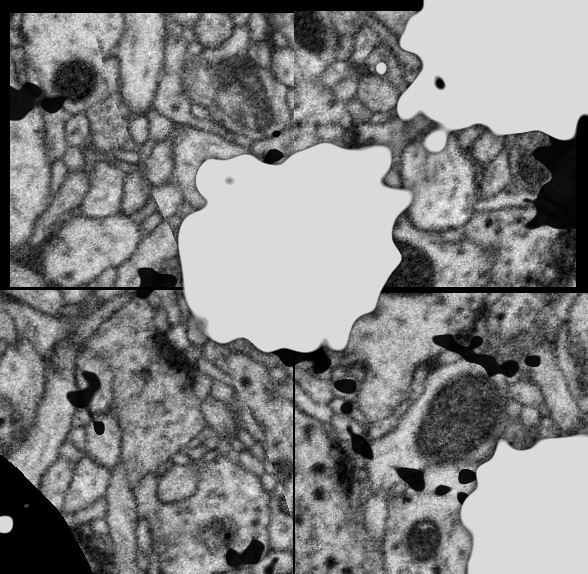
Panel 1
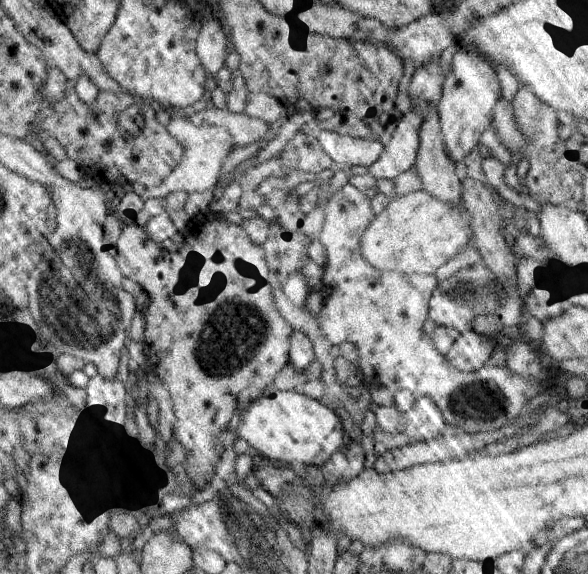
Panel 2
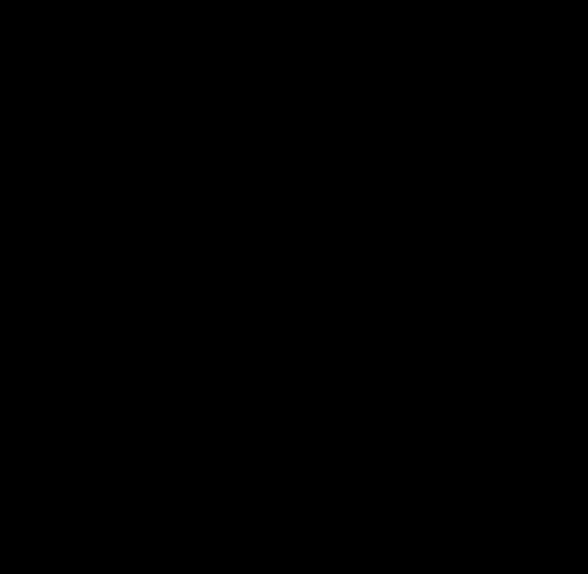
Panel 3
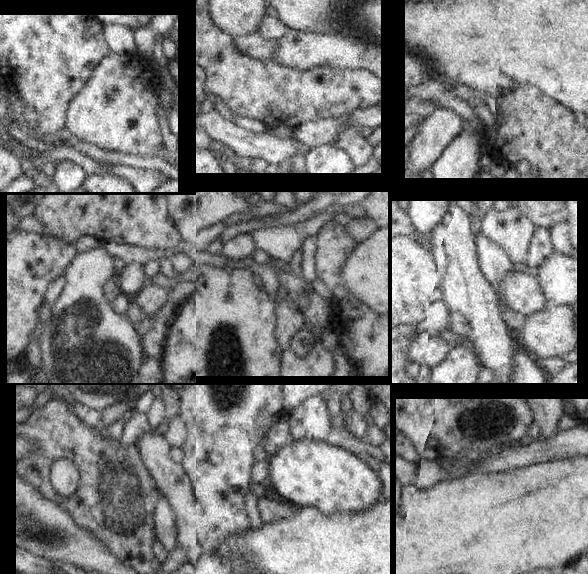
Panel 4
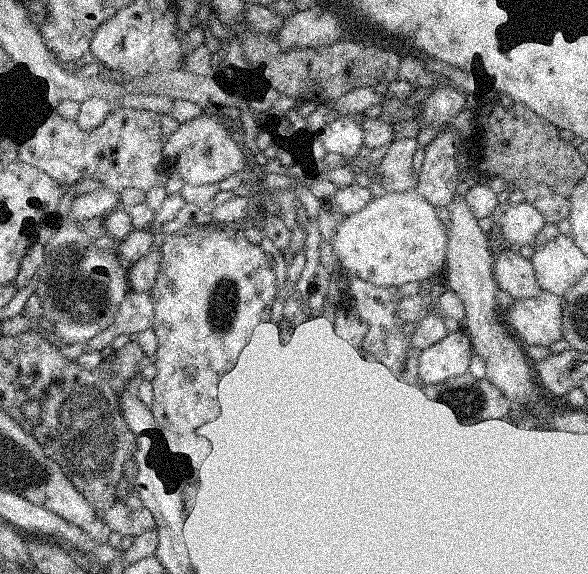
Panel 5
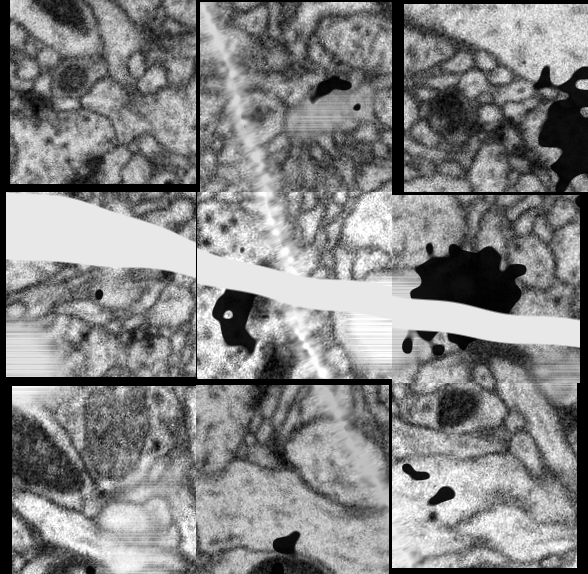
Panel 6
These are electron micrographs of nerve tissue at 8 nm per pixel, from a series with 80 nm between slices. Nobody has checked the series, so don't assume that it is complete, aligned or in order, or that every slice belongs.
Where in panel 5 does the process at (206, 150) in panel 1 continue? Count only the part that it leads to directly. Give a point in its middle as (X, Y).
(395, 240)

